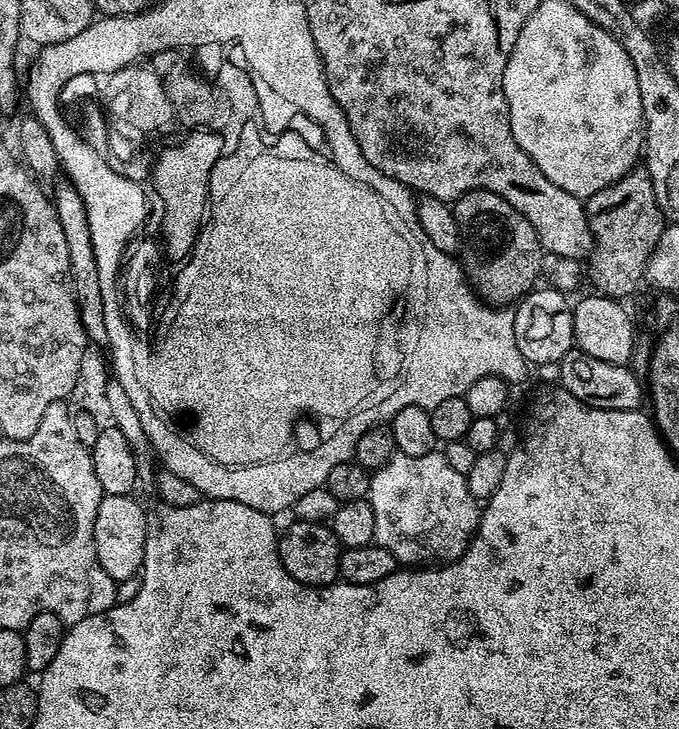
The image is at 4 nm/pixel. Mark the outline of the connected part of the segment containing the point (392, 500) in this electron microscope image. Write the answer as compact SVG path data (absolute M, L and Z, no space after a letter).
M440 450L422 454L422 458L397 452L390 462L386 462L386 466L371 473L366 499L374 510L375 543L390 550L390 554L394 554L394 558L404 566L443 566L452 563L468 549L468 543L480 527L481 505L470 494L466 477L446 462Z

